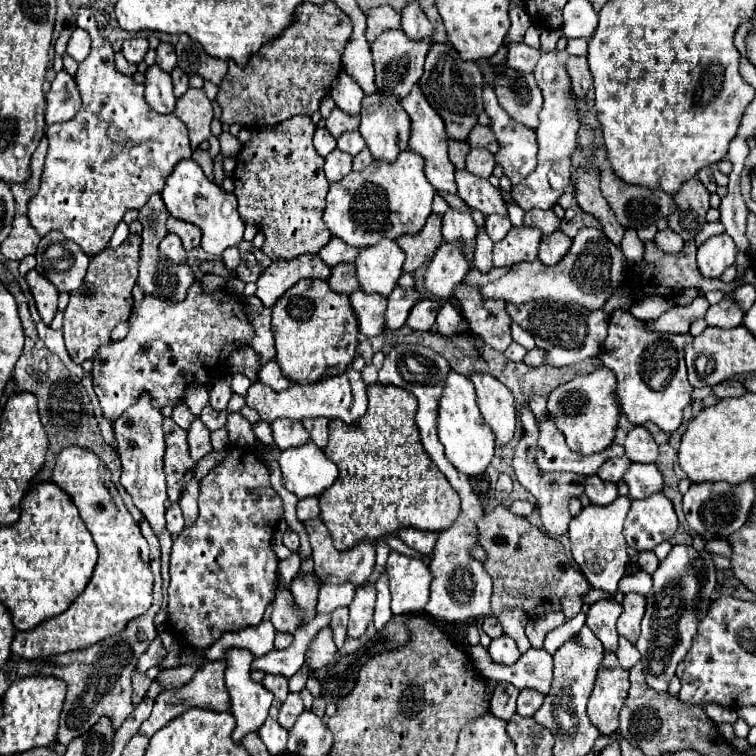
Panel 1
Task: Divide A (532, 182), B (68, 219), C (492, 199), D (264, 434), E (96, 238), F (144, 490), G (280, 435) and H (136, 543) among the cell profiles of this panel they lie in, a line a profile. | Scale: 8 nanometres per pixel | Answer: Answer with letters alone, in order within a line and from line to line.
A
B E
C
D
F
G
H

